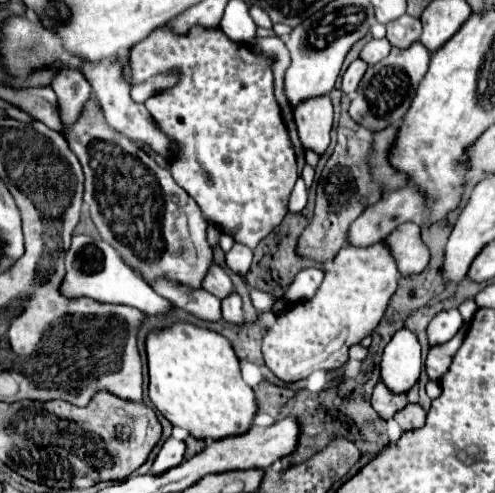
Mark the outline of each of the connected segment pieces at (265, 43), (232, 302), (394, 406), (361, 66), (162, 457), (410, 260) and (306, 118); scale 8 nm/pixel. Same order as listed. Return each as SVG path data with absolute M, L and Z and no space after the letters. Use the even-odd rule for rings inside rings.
M271 36L271 38L253 38L253 40L249 42L249 46L251 46L253 50L257 50L259 54L265 52L265 54L273 54L273 56L277 58L277 62L273 64L273 66L275 66L275 68L273 68L274 94L275 98L277 98L277 102L279 102L282 116L282 111L285 113L286 110L291 110L284 93L284 77L287 66L291 64L289 50L287 50L287 46L283 44L283 40L277 38L277 36Z
M231 292L227 298L223 298L221 300L221 308L223 308L223 318L227 322L233 322L233 324L241 324L243 322L241 296L237 292Z
M377 382L371 396L371 404L379 412L381 418L391 420L393 414L407 404L407 394L391 394L387 386L383 386L383 382Z
M357 58L355 62L351 62L351 66L347 68L347 72L343 74L343 86L341 86L343 94L351 94L351 92L357 90L359 82L361 82L361 78L365 74L365 70L367 70L367 64L363 60Z
M169 436L165 440L165 444L161 446L161 452L157 454L155 462L153 462L153 472L161 474L161 472L165 472L165 470L169 470L169 468L173 468L177 464L181 464L185 448L187 448L185 440L177 440L175 436Z
M405 222L403 226L395 228L387 240L385 240L397 260L399 272L403 276L409 274L419 274L425 270L425 266L429 264L429 248L425 246L423 238L421 238L421 228L415 222Z
M323 96L299 102L299 106L295 108L295 122L303 146L323 154L329 146L329 132L333 126L331 98Z

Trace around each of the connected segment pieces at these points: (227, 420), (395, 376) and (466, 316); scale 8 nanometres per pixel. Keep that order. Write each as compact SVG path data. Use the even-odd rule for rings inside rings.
M173 322L171 326L167 328L155 328L147 334L147 340L145 340L145 352L147 352L147 366L149 366L149 398L153 402L153 406L175 426L181 426L181 428L187 428L193 436L197 438L225 438L225 436L231 436L231 434L243 434L249 430L251 426L251 418L255 416L255 396L253 396L253 390L251 386L247 386L247 382L241 378L241 368L239 368L239 358L235 356L231 344L227 338L223 338L221 334L217 334L215 330L211 328L203 328L203 326L197 326L197 324L191 324L191 322Z
M401 328L385 346L381 360L381 380L393 392L409 392L421 372L421 344L415 332Z
M467 298L467 300L463 300L461 302L461 306L459 306L459 312L461 312L461 316L463 316L463 320L465 322L471 322L471 318L473 318L473 314L477 312L477 302L475 302L475 298Z

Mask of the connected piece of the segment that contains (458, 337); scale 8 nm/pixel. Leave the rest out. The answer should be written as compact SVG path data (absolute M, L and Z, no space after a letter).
M463 324L463 328L451 340L447 340L443 344L437 344L437 346L431 346L431 350L427 354L427 360L425 360L425 368L427 368L427 376L433 382L437 382L447 372L447 366L451 364L453 354L463 344L463 338L467 338L467 324Z

